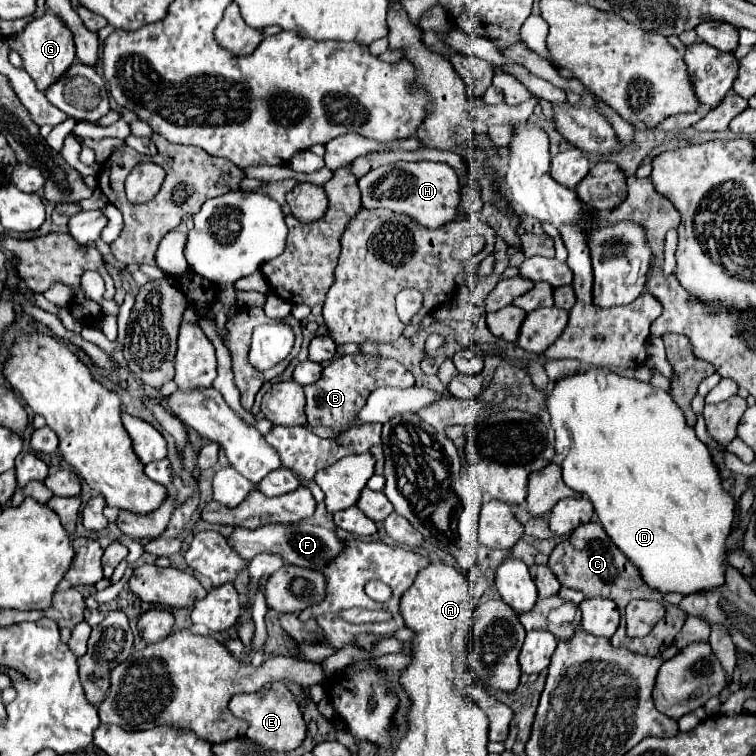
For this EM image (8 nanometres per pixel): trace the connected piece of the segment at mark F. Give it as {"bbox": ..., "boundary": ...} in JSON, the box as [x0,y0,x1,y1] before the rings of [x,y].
{"bbox":[227,521,345,571],"boundary":[[[299,521],[291,525],[267,523],[255,529],[233,527],[233,533],[229,535],[227,543],[247,561],[251,561],[253,555],[257,553],[271,553],[271,555],[279,555],[285,565],[297,565],[297,567],[307,567],[307,569],[317,569],[317,571],[323,571],[345,549],[343,539],[337,537],[335,531],[325,529],[321,525],[307,523],[307,521]]]}

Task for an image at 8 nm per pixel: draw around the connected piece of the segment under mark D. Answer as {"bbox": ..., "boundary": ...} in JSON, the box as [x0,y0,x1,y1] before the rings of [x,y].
{"bbox":[547,367,735,595],"boundary":[[[591,367],[587,371],[581,371],[581,373],[575,373],[575,375],[569,375],[569,377],[563,377],[561,381],[557,381],[553,391],[547,393],[547,411],[551,415],[551,427],[555,429],[555,451],[565,457],[563,465],[561,465],[563,481],[573,491],[583,493],[593,503],[593,509],[595,509],[605,533],[613,539],[613,543],[621,549],[621,553],[641,571],[641,579],[645,581],[647,587],[659,591],[661,595],[665,595],[665,593],[689,595],[689,593],[701,593],[707,589],[715,589],[715,587],[721,587],[721,583],[725,583],[725,571],[727,571],[725,567],[729,565],[727,537],[733,529],[735,499],[729,491],[723,489],[719,469],[715,467],[707,445],[701,443],[695,435],[695,429],[685,423],[681,409],[677,407],[677,403],[671,399],[671,395],[667,391],[653,389],[649,383],[643,383],[637,379],[615,375],[607,367]]]}

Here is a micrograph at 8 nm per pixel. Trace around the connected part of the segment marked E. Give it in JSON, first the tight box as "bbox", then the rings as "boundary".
{"bbox":[229,683,307,753],"boundary":[[[269,683],[261,691],[255,691],[249,695],[235,695],[229,701],[229,709],[237,719],[243,719],[249,723],[245,737],[259,743],[267,751],[275,751],[275,753],[293,751],[305,739],[307,725],[303,721],[301,709],[299,709],[293,693],[283,683]]]}

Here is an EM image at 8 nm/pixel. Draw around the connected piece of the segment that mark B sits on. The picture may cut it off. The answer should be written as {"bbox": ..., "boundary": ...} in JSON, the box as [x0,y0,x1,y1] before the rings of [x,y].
{"bbox":[303,355,415,427],"boundary":[[[345,355],[339,359],[333,359],[325,365],[323,375],[317,383],[305,385],[303,391],[307,395],[307,421],[313,427],[325,425],[325,427],[347,427],[349,419],[353,419],[363,405],[367,403],[367,397],[377,387],[411,387],[415,385],[413,375],[395,359],[385,359],[379,355]]]}

